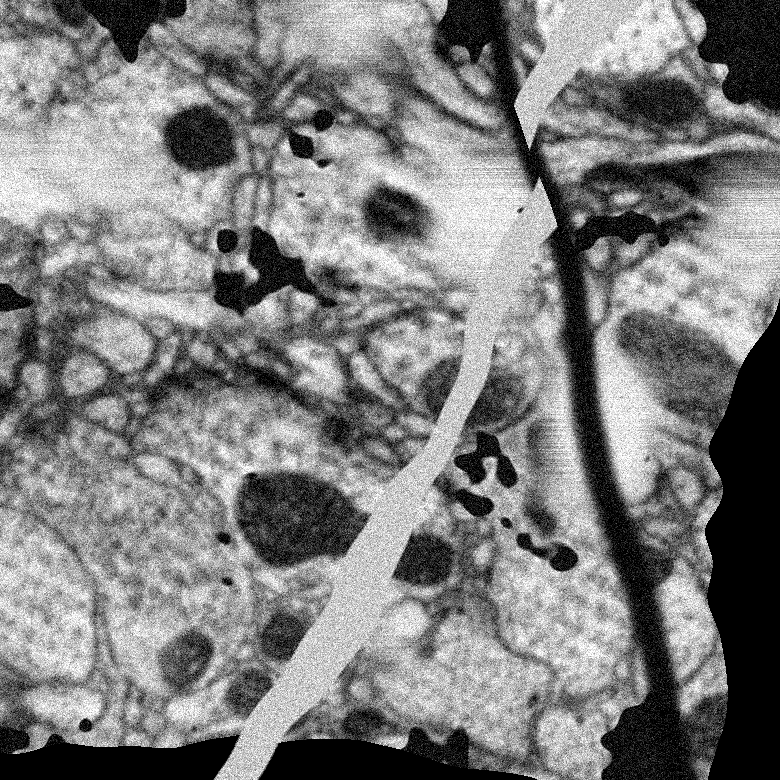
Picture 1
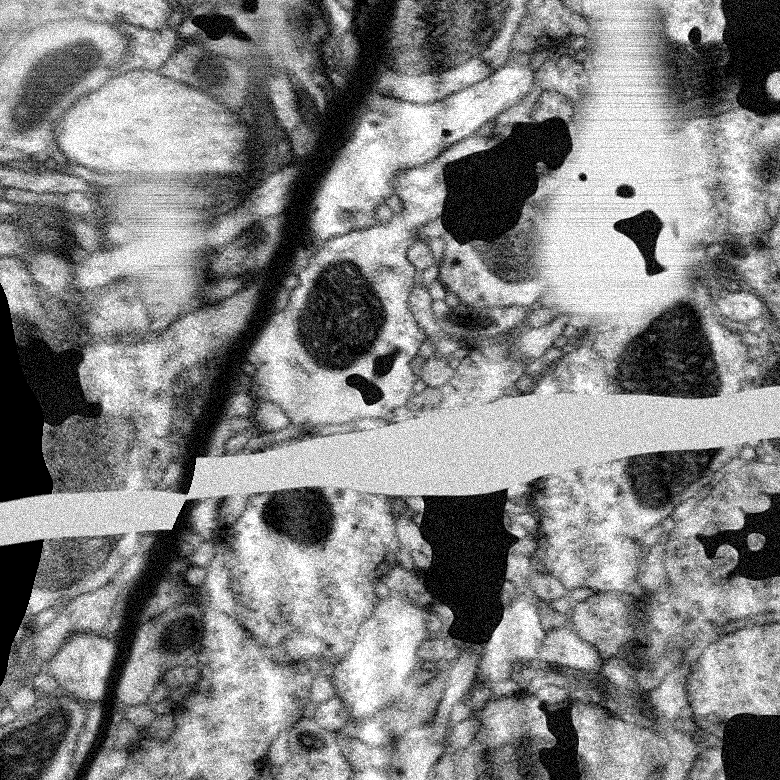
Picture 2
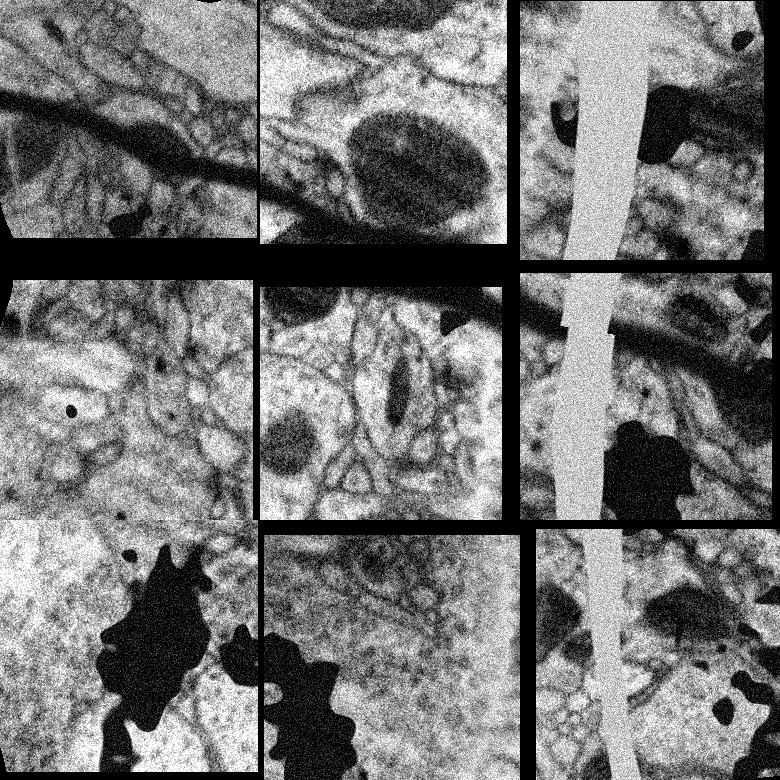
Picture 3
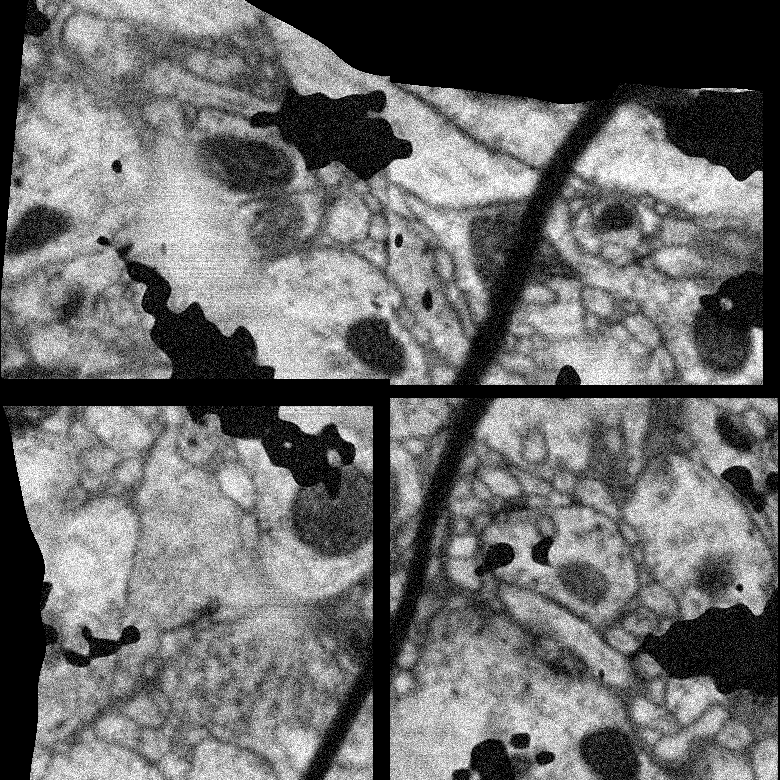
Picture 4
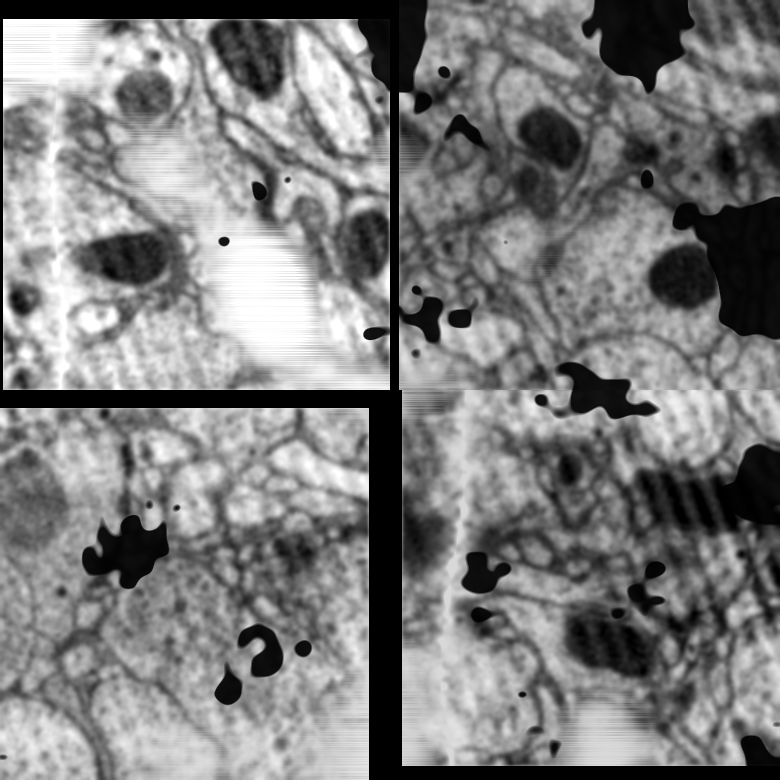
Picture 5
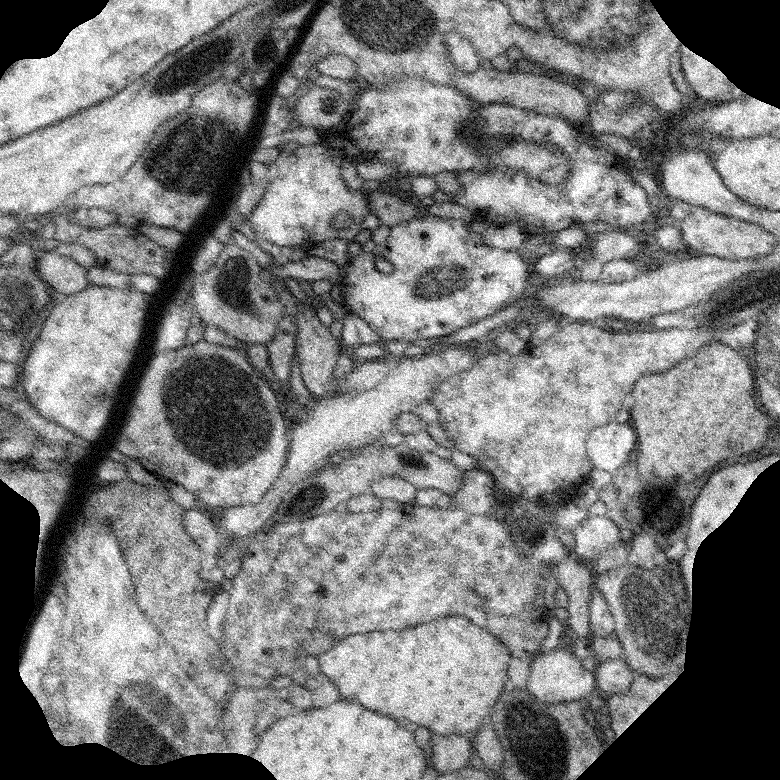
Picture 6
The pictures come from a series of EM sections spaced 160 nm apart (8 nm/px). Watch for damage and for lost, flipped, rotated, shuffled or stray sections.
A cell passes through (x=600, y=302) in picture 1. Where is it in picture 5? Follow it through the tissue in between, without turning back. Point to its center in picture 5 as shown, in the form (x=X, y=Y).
(x=345, y=120)

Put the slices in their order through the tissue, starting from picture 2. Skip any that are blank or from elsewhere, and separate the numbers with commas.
2, 1, 5, 3, 4, 6

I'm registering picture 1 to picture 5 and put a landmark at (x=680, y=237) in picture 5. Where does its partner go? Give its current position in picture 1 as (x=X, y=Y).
(x=187, y=97)

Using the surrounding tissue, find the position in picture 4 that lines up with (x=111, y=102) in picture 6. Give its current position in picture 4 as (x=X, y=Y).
(x=511, y=166)

